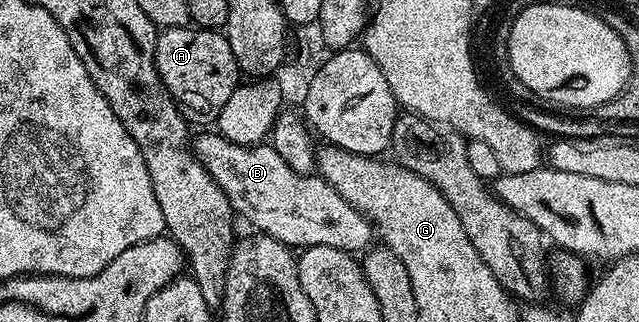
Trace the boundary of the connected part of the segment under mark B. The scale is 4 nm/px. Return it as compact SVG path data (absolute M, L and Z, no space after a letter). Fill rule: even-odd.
M213 133L200 135L197 139L195 136L194 150L200 158L200 164L211 173L212 179L218 181L218 185L226 193L235 214L239 218L241 215L246 222L253 223L256 226L253 228L259 234L274 237L293 249L330 245L334 249L363 253L373 246L374 228L366 216L358 213L358 209L354 209L354 205L350 205L350 201L340 196L319 174L294 173L294 169L290 169L290 165L282 161L282 156L271 145L236 144L222 134Z

